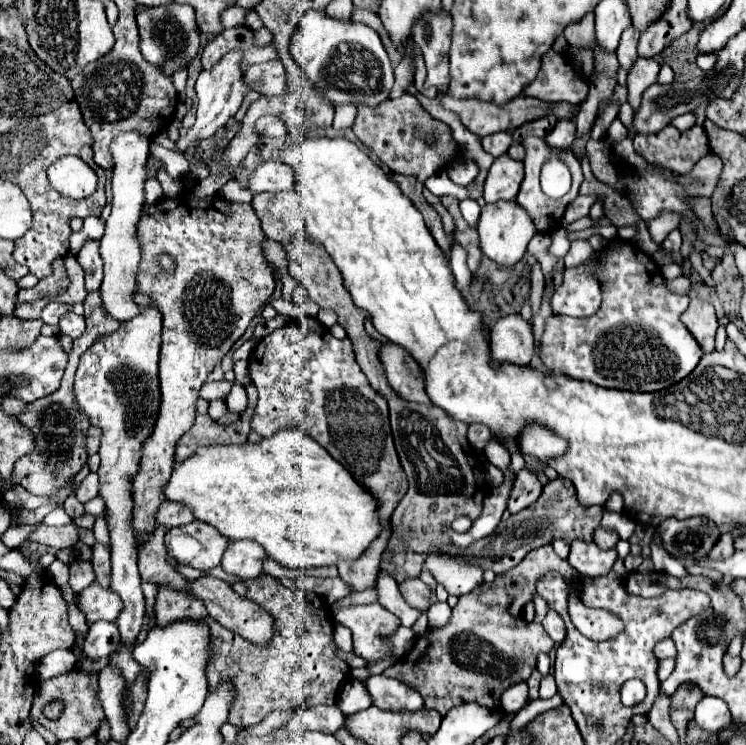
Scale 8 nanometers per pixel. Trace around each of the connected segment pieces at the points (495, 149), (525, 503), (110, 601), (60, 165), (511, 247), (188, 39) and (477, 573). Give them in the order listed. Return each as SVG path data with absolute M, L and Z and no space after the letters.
M496 132L496 134L490 134L490 136L484 136L482 138L482 146L488 154L492 154L494 158L506 154L506 150L510 148L512 144L512 134L510 132Z
M522 468L514 480L514 486L512 486L512 492L510 492L510 498L506 502L506 508L510 510L510 514L518 514L520 510L528 508L530 504L536 502L538 498L538 492L542 492L542 486L540 486L540 480L526 468Z
M90 584L78 594L78 608L86 616L88 626L98 620L114 622L122 610L122 600L110 588Z
M65 155L48 168L48 182L64 197L80 200L94 193L98 177L82 159Z
M494 202L494 204L484 204L480 218L478 218L478 236L480 236L480 250L494 260L498 266L502 268L514 268L522 256L526 254L528 242L532 240L532 236L536 234L536 228L530 220L530 216L526 214L526 210L522 210L516 202Z
M172 2L172 6L166 8L148 8L142 14L136 14L136 22L140 28L140 50L144 58L156 66L160 66L166 74L172 76L172 72L180 66L188 66L190 60L198 54L200 36L196 30L196 14L194 8L188 4L180 6Z
M428 554L424 568L432 572L434 580L442 584L448 590L448 594L454 596L468 594L482 584L482 570L476 566L468 566L466 560L458 562L444 554Z

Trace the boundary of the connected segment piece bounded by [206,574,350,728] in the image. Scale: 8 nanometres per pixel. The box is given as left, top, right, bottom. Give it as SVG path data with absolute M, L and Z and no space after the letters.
M270 574L234 582L232 586L240 596L258 602L274 618L274 636L266 646L254 646L254 642L220 626L216 620L210 620L212 656L206 664L206 680L214 688L220 680L228 678L234 682L238 694L230 708L228 722L246 728L258 724L276 708L336 702L340 686L350 676L350 666L334 652L334 618L326 608L330 604L316 592L304 592L294 586L286 588Z

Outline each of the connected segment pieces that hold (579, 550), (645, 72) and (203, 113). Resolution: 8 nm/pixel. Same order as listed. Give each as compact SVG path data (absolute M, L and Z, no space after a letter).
M572 542L568 562L580 574L602 576L612 568L616 558L618 558L616 548L602 550L596 542Z
M638 56L636 62L632 64L632 68L628 72L628 100L630 100L634 110L638 106L638 96L648 86L658 82L658 70L660 70L660 64L656 60L650 60L650 58Z
M232 50L230 54L226 54L212 70L202 70L196 82L196 94L198 94L198 112L196 112L196 122L192 128L182 130L180 138L176 140L176 152L184 154L190 146L200 144L206 138L212 138L216 134L218 128L222 128L242 106L244 96L250 92L250 86L246 86L242 72L238 68L242 54L238 50Z

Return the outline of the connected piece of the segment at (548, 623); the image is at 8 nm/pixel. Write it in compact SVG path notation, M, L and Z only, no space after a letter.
M548 608L548 614L544 616L542 626L544 626L544 630L548 632L548 636L550 636L556 644L560 644L560 642L564 640L564 636L566 636L564 622L562 622L562 618L560 618L552 608Z

